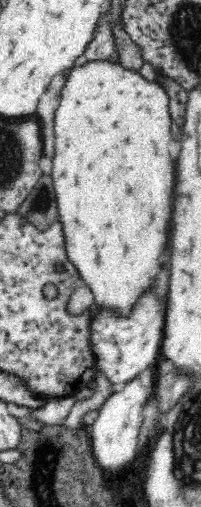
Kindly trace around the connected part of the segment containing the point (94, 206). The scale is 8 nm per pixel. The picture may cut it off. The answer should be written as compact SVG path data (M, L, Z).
M109 59L86 61L83 66L71 69L63 85L59 106L54 114L55 128L55 156L53 156L52 178L57 192L58 219L64 226L66 237L67 256L71 263L79 270L85 286L89 286L94 294L95 307L113 307L119 313L127 313L136 298L151 286L153 278L159 274L159 256L165 248L165 228L171 220L171 206L173 206L173 192L175 188L175 160L169 154L171 144L171 121L172 116L169 110L169 96L167 90L161 86L156 79L151 82L143 74L131 68L121 66L119 62L111 62Z

